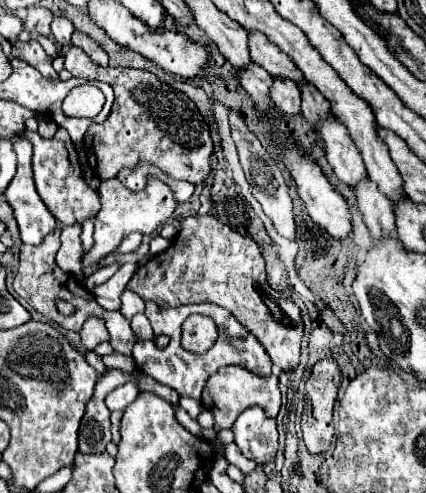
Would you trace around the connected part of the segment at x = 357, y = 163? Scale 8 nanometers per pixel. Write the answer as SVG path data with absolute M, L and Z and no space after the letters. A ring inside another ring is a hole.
M327 117L319 123L321 133L321 141L325 145L327 151L327 161L333 167L335 165L335 175L345 181L347 185L355 187L355 183L359 179L363 179L363 175L367 175L365 167L363 167L363 159L353 143L353 139L349 137L347 127L343 127L343 123L339 123L335 117Z

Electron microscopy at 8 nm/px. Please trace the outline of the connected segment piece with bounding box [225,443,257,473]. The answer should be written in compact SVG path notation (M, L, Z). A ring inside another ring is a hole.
M231 443L231 445L225 447L225 459L227 459L227 461L233 461L243 473L251 473L251 471L255 469L255 465L257 465L257 463L251 463L251 459L247 459L247 457L239 451L239 447L237 447L235 443Z

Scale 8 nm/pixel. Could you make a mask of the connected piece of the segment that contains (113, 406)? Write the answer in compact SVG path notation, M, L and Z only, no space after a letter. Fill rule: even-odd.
M135 379L135 381L129 381L129 383L113 389L113 391L105 397L105 403L107 403L109 411L121 411L121 409L125 409L129 403L133 403L137 395L139 395L139 389L137 389L137 379Z

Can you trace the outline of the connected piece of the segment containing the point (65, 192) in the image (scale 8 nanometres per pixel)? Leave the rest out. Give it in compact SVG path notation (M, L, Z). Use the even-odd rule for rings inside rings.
M25 129L23 137L29 139L33 145L33 173L35 173L37 193L47 205L47 209L55 215L55 219L61 225L75 225L75 223L81 225L85 219L93 219L101 209L99 193L91 189L87 181L81 177L81 165L67 131L57 129L57 133L51 139L43 139L39 137L37 131Z

